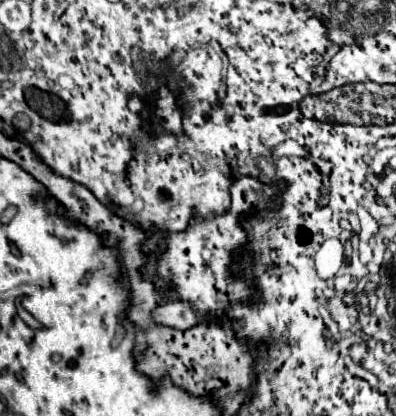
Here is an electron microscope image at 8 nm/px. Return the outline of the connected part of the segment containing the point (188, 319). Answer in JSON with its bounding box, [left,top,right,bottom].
[154,302,196,330]

